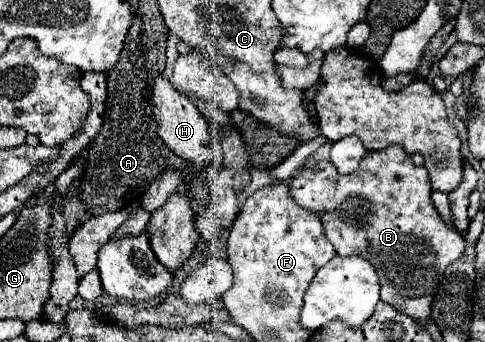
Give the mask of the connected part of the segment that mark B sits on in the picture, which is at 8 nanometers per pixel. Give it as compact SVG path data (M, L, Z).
M387 146L379 152L367 152L359 168L347 176L337 174L331 162L307 160L305 166L291 178L289 196L299 206L319 214L325 226L325 236L335 246L339 256L363 254L369 258L381 280L383 302L391 304L417 322L425 322L431 316L433 294L443 280L445 268L453 264L465 250L465 240L457 230L445 224L435 204L431 202L431 182L427 170L423 166L415 166L411 156L401 146Z

